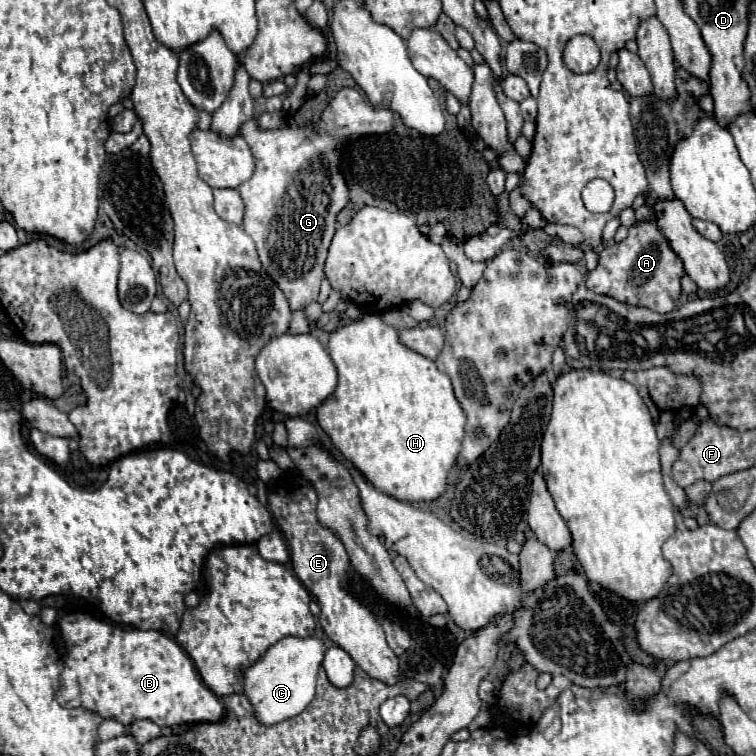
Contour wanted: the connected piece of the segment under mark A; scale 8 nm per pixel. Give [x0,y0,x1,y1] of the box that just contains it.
[586,222,684,314]

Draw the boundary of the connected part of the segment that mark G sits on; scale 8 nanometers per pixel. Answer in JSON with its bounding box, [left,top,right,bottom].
[240,96,392,310]

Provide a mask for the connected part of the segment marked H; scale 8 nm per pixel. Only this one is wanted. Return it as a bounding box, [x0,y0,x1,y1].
[316,314,464,502]

